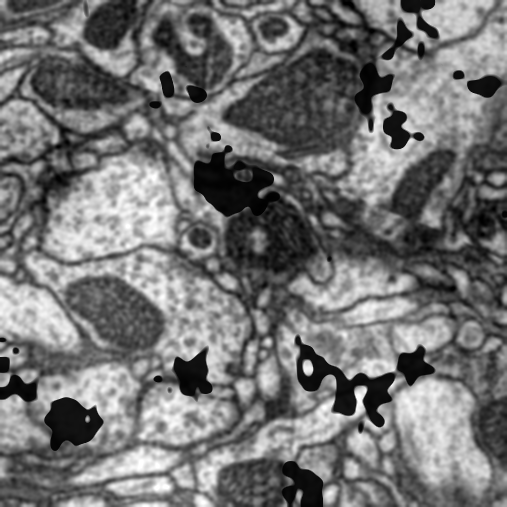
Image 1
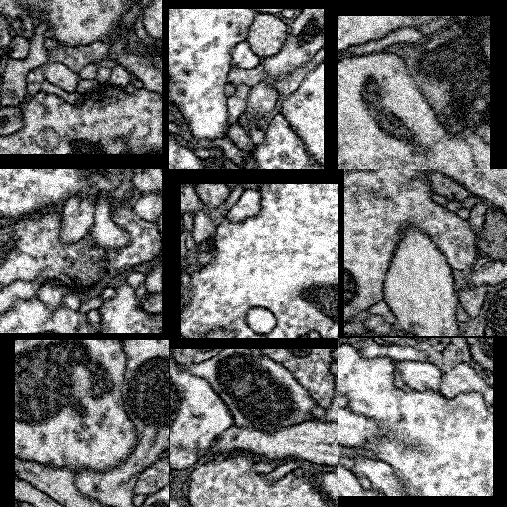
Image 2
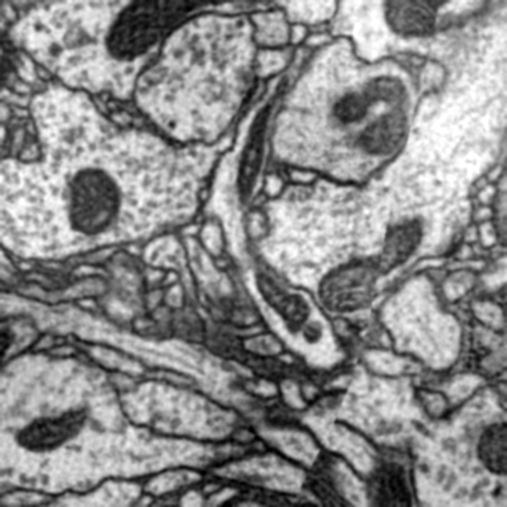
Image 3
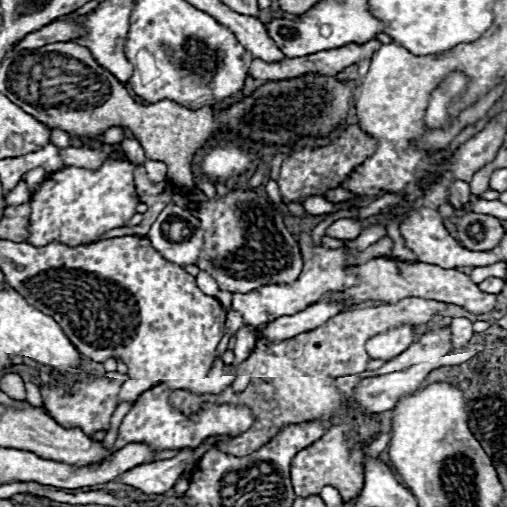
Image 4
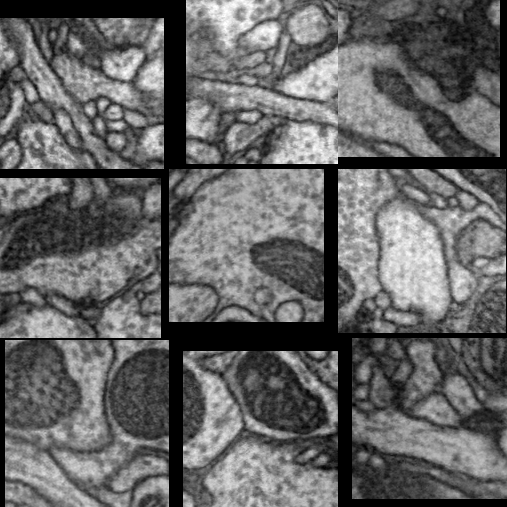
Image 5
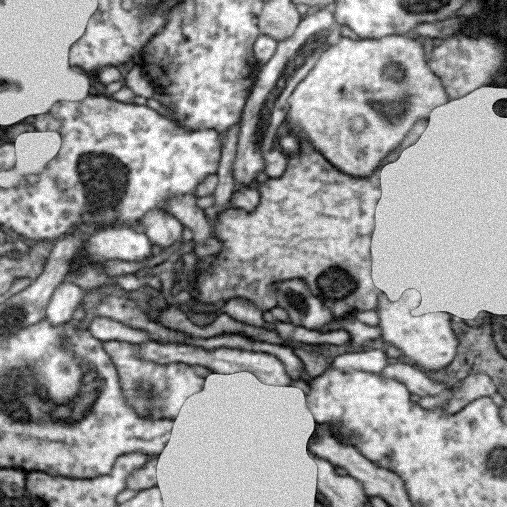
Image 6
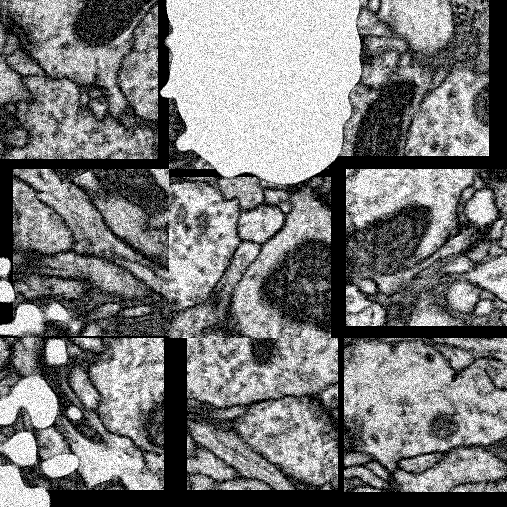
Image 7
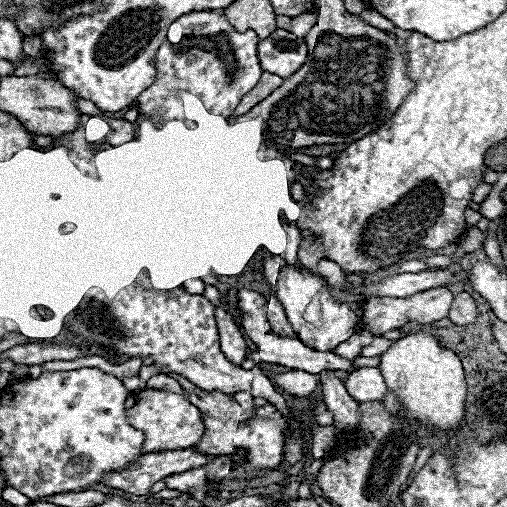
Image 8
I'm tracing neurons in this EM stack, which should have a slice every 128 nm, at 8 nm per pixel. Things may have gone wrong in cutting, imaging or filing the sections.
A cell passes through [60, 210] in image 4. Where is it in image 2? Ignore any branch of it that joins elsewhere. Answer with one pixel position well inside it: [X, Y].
[97, 142]

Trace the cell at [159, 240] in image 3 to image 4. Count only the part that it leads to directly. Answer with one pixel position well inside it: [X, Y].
[178, 236]

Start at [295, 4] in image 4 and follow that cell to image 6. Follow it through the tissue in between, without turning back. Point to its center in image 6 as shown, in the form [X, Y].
[388, 82]

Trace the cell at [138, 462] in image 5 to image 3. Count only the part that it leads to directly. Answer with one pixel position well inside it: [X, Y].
[171, 481]

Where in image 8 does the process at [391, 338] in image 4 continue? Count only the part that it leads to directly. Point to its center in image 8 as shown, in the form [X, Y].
[384, 315]

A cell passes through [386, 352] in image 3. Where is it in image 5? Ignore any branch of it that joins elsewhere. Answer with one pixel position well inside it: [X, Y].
[455, 387]

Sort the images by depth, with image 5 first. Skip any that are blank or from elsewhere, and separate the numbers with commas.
5, 2, 6, 3, 7, 8, 1, 4

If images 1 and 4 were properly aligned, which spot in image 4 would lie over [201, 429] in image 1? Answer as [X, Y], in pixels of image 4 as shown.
[201, 423]

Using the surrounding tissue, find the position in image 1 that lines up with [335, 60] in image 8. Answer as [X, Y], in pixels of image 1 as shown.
[317, 70]

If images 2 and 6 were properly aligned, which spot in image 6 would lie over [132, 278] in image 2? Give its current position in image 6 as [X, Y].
[139, 284]

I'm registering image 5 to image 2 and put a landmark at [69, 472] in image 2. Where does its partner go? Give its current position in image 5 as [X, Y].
[58, 473]

